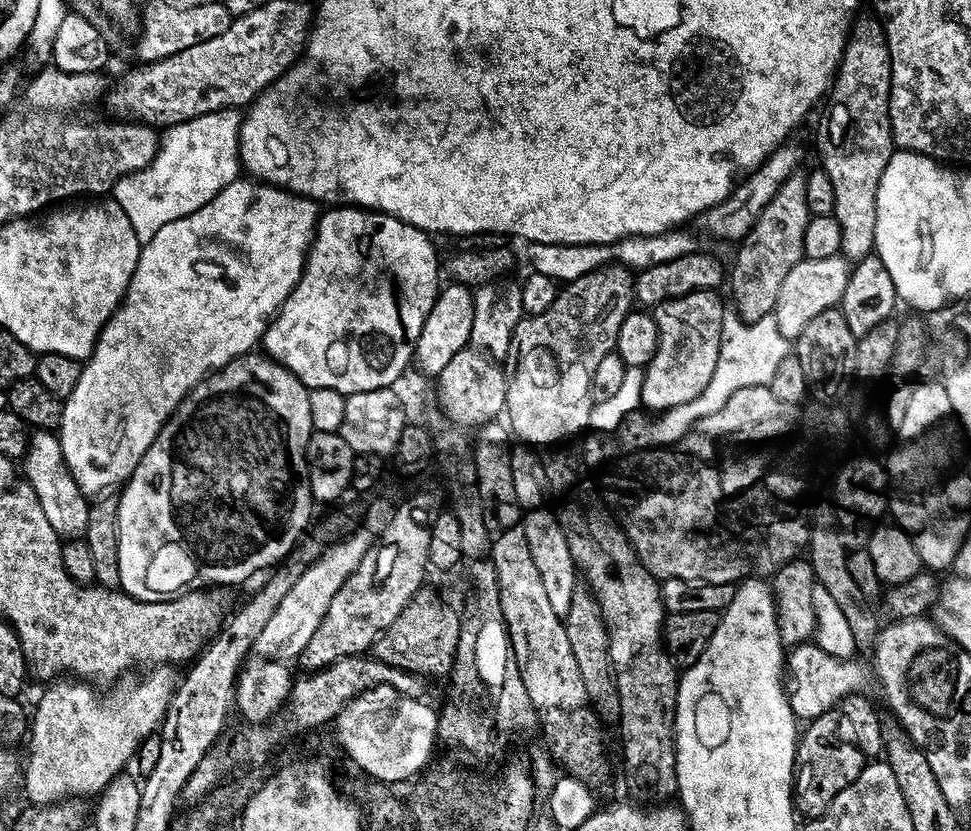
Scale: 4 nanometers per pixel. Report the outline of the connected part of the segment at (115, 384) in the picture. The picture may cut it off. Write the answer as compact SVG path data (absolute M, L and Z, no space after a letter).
M237 178L234 182L227 184L217 196L210 198L206 206L194 210L194 214L186 214L186 218L178 218L162 226L162 230L158 230L158 234L154 234L150 242L142 245L138 266L130 278L123 300L120 301L111 318L104 323L104 329L100 331L92 355L80 369L80 377L74 390L63 401L64 409L58 429L60 446L64 455L64 464L82 493L104 494L109 491L107 488L111 484L123 485L184 397L205 376L223 368L232 360L251 353L255 349L252 347L255 344L257 347L261 343L270 321L283 306L284 299L291 294L296 283L300 281L300 276L304 272L304 262L308 258L308 248L312 244L312 237L316 235L316 223L320 221L320 213L321 209L317 201L311 200L309 196L299 196L293 192L287 192L285 188L275 188L273 184L257 182L252 178Z

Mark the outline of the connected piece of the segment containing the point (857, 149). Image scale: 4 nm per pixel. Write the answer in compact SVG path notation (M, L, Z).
M875 15L862 16L850 29L844 56L826 96L828 109L816 128L816 148L820 151L818 164L830 174L830 183L834 186L832 215L838 218L838 226L842 226L840 250L849 262L873 255L878 182L894 151L888 117L892 81L888 39Z

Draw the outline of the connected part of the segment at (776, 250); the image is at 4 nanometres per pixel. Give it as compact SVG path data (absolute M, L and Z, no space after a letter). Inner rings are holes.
M797 170L786 178L786 182L782 182L782 186L778 186L778 194L766 202L766 210L758 214L754 226L750 226L743 240L739 241L736 265L730 268L730 284L732 280L732 304L744 321L766 318L775 313L782 281L804 259L802 238L806 235L808 218L806 175Z

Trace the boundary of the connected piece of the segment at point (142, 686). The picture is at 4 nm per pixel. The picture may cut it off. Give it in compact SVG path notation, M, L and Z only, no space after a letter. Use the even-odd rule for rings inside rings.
M156 666L151 669L149 676L141 678L137 684L128 684L125 688L120 688L117 692L112 692L109 696L100 697L95 687L91 683L81 682L76 678L60 678L55 682L49 683L48 688L40 696L40 701L36 704L36 713L30 716L30 734L32 737L28 740L28 761L25 759L22 764L22 784L24 780L24 792L28 795L27 803L35 806L38 804L56 804L59 800L70 800L73 798L85 798L84 796L95 797L107 787L109 782L133 763L136 751L146 737L153 735L160 728L164 716L167 714L168 703L171 702L172 694L178 685L178 676L175 676L173 669L168 666Z

